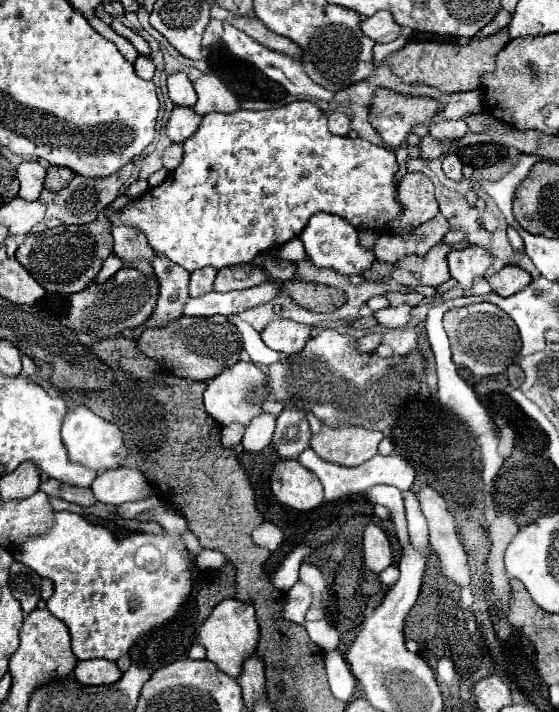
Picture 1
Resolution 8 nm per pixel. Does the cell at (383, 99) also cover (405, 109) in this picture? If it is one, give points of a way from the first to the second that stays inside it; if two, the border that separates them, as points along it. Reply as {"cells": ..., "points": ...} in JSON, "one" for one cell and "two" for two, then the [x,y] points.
{"cells":"one","points":[[393,108]]}

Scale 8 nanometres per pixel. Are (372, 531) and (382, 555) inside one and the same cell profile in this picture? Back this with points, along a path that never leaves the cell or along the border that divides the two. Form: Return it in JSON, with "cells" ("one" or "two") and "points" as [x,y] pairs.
{"cells":"one","points":[[378,543]]}

